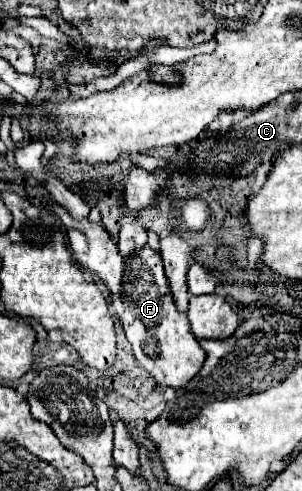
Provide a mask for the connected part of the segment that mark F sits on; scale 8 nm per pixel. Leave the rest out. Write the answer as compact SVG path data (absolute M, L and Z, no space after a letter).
M146 246L138 254L130 256L124 266L122 324L126 338L134 348L138 364L146 372L150 372L160 386L170 386L178 390L198 374L206 360L206 354L194 334L190 334L190 322L186 322L186 314L178 314L174 306L160 254Z

